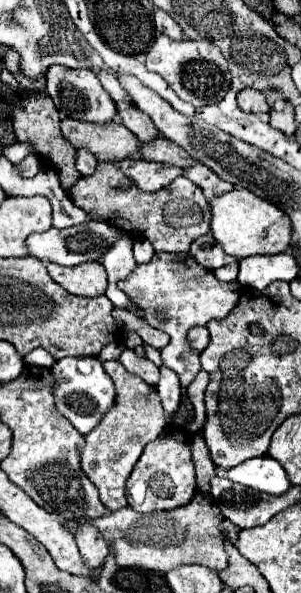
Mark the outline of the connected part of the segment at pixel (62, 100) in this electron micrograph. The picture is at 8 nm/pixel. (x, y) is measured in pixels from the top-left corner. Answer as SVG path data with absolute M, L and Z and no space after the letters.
M51 65L49 71L47 71L45 91L53 99L57 109L67 117L91 121L91 123L105 123L105 121L111 121L117 115L115 101L101 87L97 75L89 69L69 69L69 67L61 67L61 65Z

